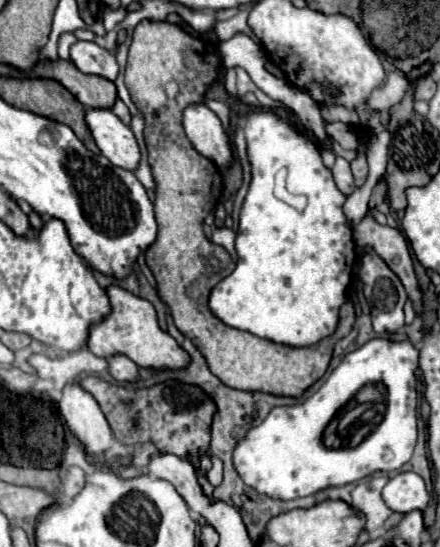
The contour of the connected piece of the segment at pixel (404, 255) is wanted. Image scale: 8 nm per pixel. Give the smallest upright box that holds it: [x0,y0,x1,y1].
[353,216,421,302]

